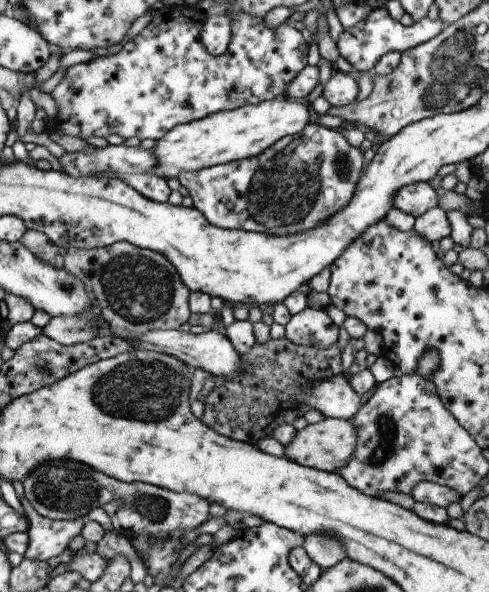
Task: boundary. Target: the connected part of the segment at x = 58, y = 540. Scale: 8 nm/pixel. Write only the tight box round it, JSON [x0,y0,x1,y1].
[18,498,85,562]

